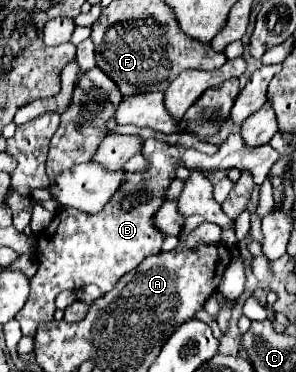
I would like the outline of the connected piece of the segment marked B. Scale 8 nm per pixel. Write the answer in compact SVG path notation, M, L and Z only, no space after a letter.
M229 135L227 141L217 149L215 155L203 155L197 149L177 147L159 139L147 139L143 143L141 155L147 159L149 167L145 173L127 173L123 185L115 191L107 207L99 213L89 215L63 207L55 213L53 221L45 231L37 235L35 257L37 273L29 279L29 299L25 307L17 313L23 335L35 335L39 323L53 321L55 297L65 289L81 289L85 285L97 285L103 293L109 293L117 281L133 271L145 257L157 255L161 251L165 235L155 227L153 217L165 201L165 191L175 179L175 167L183 165L189 171L227 171L239 169L249 171L255 185L261 185L273 163L279 161L279 153L271 145L247 147L239 135Z

